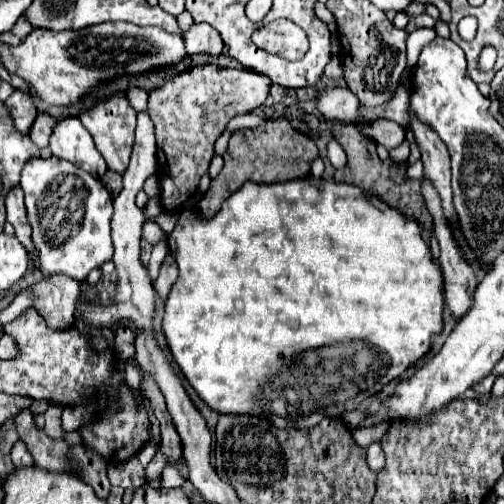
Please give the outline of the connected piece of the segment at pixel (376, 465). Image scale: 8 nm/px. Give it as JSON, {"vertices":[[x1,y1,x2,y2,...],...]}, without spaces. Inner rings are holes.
{"vertices":[[372,443,366,451,368,451,368,467,370,467,374,473,382,471,382,467,384,467,384,453,382,453,380,443]]}

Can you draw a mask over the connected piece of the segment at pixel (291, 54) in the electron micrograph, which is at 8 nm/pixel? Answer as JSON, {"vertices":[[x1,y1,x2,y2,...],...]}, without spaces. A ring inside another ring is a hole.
{"vertices":[[276,19,252,35,254,45,268,53,276,53,284,59,296,61,308,51,308,37,306,33,288,19]]}

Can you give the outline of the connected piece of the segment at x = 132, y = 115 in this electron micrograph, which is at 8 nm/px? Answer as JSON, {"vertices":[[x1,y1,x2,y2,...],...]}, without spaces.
{"vertices":[[114,95,108,101,96,105,92,111,82,113,80,121,92,135,96,149,108,163,108,169,122,175,130,163,132,145,134,145,134,129,136,129,136,111,130,107,128,99,124,95]]}

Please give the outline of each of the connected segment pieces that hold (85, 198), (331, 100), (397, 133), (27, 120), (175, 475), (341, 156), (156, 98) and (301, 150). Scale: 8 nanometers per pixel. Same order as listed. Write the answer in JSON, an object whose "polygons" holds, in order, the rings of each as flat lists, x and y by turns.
{"polygons":[[[34,157,22,169,20,187,24,189,32,241,40,251,44,277,62,273,84,281,92,269,98,269,112,259,112,197,100,179,78,169,70,161,62,161,58,157]],[[328,85,316,93,316,109,326,121,332,123,354,123,358,119,358,97,346,87]],[[374,121,372,125,360,125,360,133,372,137,376,143,392,149,404,141,404,129,394,121]],[[14,91,12,93,12,107,8,107,8,111,10,111,18,131,22,131,22,135,28,135,36,115,38,115,32,97,24,91]],[[174,463,167,464,161,475,161,488,170,489,180,487,185,480,180,475,178,469,174,467]],[[330,139,330,143,328,143,328,161,330,161,332,167,336,167,336,169,340,169,340,167,346,165,346,153,344,153,342,147,338,145,338,141,334,141,334,139]],[[216,65,194,67,168,81,148,97,148,115,154,123,162,183,162,207,168,213,180,211,196,193,200,177,214,157,214,143,236,115,262,107,270,91,270,77,250,69,218,69]],[[276,119,268,121,262,127,256,129,240,129,234,133,228,143,228,151,224,153,224,167,216,179,212,179,210,189,204,193,204,197,196,203,198,215,202,219,210,219,218,213,224,199,228,199,234,191,238,191,246,181,252,183,278,183,278,181,290,181,290,179,302,179,310,175,310,161,318,157,316,143,310,141,306,135,296,131,290,121]]]}

